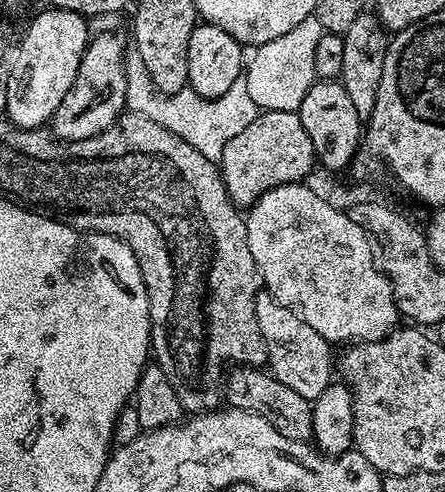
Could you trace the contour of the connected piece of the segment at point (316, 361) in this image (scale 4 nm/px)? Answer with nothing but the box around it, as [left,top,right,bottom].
[255,293,335,400]

